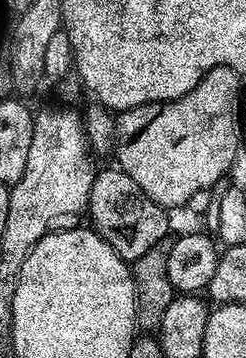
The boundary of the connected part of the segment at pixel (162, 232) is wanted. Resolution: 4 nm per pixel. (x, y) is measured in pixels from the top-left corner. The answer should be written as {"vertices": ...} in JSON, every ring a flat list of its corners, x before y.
{"vertices":[[119,168,113,170,100,170,97,173,94,184,90,188,86,214,92,217,91,225,97,234,102,235,118,252,118,256,125,262,131,264,138,260,138,256,143,256,145,252,150,252,154,244,158,244,162,239,169,237,168,214,169,211,163,206,159,206,130,176,126,171]]}

